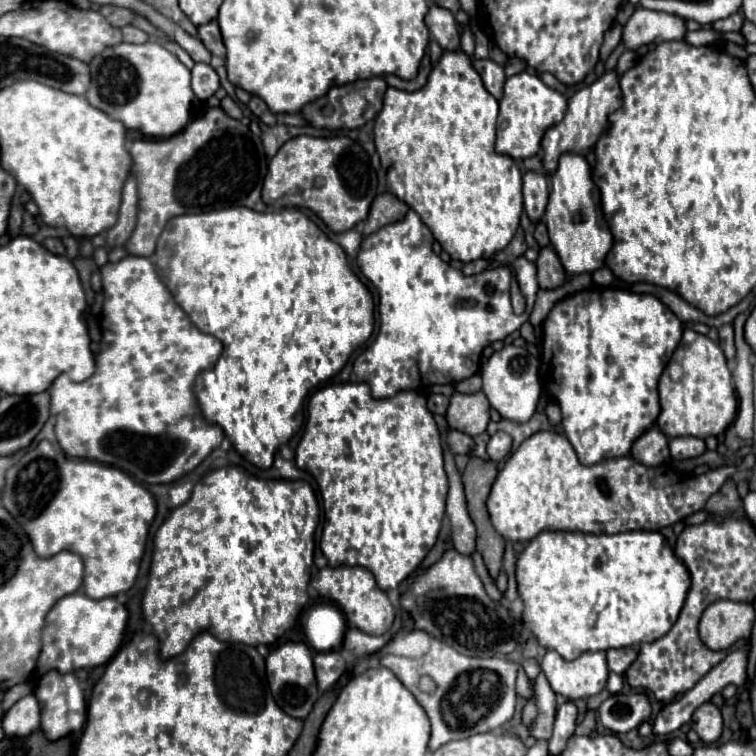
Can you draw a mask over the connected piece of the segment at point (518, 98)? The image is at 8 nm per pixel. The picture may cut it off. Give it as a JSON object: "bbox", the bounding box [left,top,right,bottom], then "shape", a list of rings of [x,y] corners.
{"bbox":[496,72,568,160],"shape":[[[520,72],[510,76],[504,84],[504,96],[500,100],[496,152],[508,154],[514,160],[532,158],[540,150],[544,132],[564,118],[566,104],[568,104],[568,98],[562,92],[548,88],[536,74]]]}

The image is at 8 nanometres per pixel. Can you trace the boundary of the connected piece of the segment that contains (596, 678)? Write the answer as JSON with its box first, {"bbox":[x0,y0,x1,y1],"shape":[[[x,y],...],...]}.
{"bbox":[540,650,608,700],"shape":[[[548,650],[540,662],[552,690],[566,700],[596,696],[604,690],[608,680],[608,666],[604,652],[582,652],[576,660],[566,662],[558,652]]]}

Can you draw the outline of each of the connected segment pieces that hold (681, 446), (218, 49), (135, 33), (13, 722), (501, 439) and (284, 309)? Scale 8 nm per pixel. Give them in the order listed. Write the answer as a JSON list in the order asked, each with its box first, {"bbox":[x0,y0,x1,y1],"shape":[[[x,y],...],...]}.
[{"bbox":[670,436,706,460],"shape":[[[694,436],[672,438],[670,452],[672,452],[674,460],[690,460],[690,458],[702,456],[706,452],[706,444],[702,438],[694,438]]]},{"bbox":[198,20,226,58],"shape":[[[216,20],[198,26],[198,38],[202,40],[202,44],[208,48],[212,56],[220,56],[220,58],[226,56],[226,48],[222,44],[222,36],[220,36],[220,28]]]},{"bbox":[122,24,148,44],"shape":[[[128,24],[128,26],[124,26],[124,28],[122,28],[122,40],[124,40],[124,42],[142,44],[142,42],[146,42],[146,40],[148,40],[148,34],[146,34],[146,32],[142,32],[140,28],[136,28],[136,26]]]},{"bbox":[4,694,40,736],"shape":[[[28,694],[20,698],[4,716],[4,732],[10,736],[28,736],[38,728],[40,718],[40,706],[34,694]]]},{"bbox":[488,432,512,462],"shape":[[[496,432],[488,442],[488,456],[494,462],[504,460],[512,450],[512,436],[506,432]]]},{"bbox":[152,206,374,470],"shape":[[[234,206],[234,208],[222,208],[222,210],[202,212],[202,214],[182,214],[182,216],[172,218],[166,224],[164,232],[158,238],[158,248],[152,258],[156,258],[154,266],[156,266],[158,276],[162,278],[166,288],[172,292],[174,300],[190,316],[190,320],[202,332],[218,338],[224,346],[218,362],[210,370],[200,372],[194,382],[194,394],[196,394],[202,416],[208,422],[218,424],[224,430],[224,434],[228,436],[228,440],[232,442],[232,446],[236,448],[236,452],[240,456],[244,456],[248,462],[252,462],[258,468],[264,468],[264,470],[270,468],[280,446],[286,444],[300,430],[300,426],[304,422],[302,408],[304,408],[304,400],[310,394],[310,390],[316,388],[318,384],[330,380],[332,376],[336,376],[342,370],[342,366],[348,362],[354,348],[358,348],[362,342],[366,342],[370,338],[370,334],[374,330],[374,314],[372,314],[374,304],[372,304],[372,296],[370,296],[368,288],[348,268],[344,250],[338,244],[334,244],[332,240],[328,240],[328,236],[310,218],[306,218],[300,210],[282,210],[282,212],[266,212],[264,214],[264,212],[254,212],[246,206]]]}]

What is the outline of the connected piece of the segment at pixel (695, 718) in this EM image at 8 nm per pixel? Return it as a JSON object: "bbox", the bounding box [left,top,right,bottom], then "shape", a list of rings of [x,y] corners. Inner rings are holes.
{"bbox":[692,702,722,744],"shape":[[[712,702],[702,704],[692,714],[692,728],[698,732],[702,742],[706,742],[706,744],[716,742],[722,734],[722,714],[720,714],[720,710]]]}

